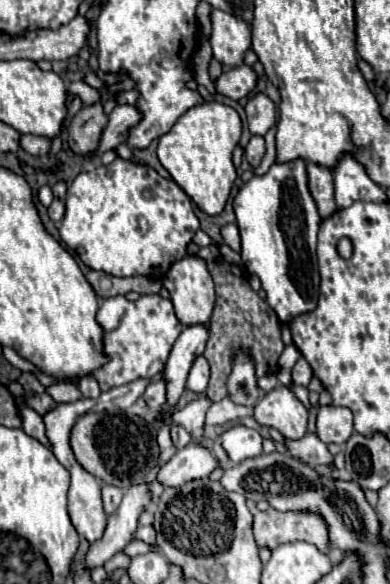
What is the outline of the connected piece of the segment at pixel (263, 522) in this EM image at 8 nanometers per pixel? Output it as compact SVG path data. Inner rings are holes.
M266 509L254 515L254 539L258 547L276 549L282 543L306 541L316 545L320 551L330 553L328 527L322 517L314 513L280 513Z

